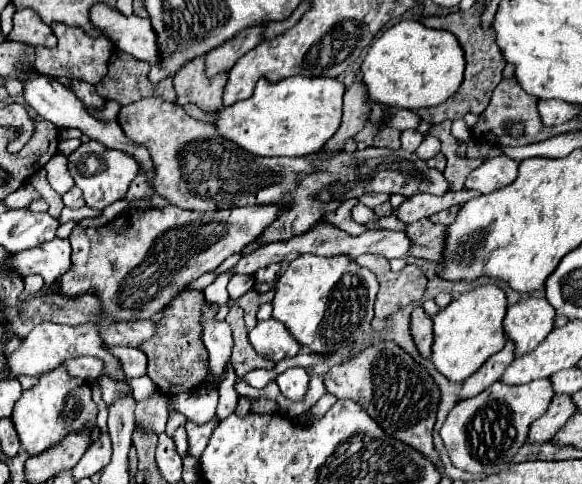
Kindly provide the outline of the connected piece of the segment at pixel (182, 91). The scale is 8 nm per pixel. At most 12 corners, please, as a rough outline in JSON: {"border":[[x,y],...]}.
{"border":[[204,57],[190,59],[176,75],[178,105],[202,111],[222,107],[226,73],[208,79]]}

